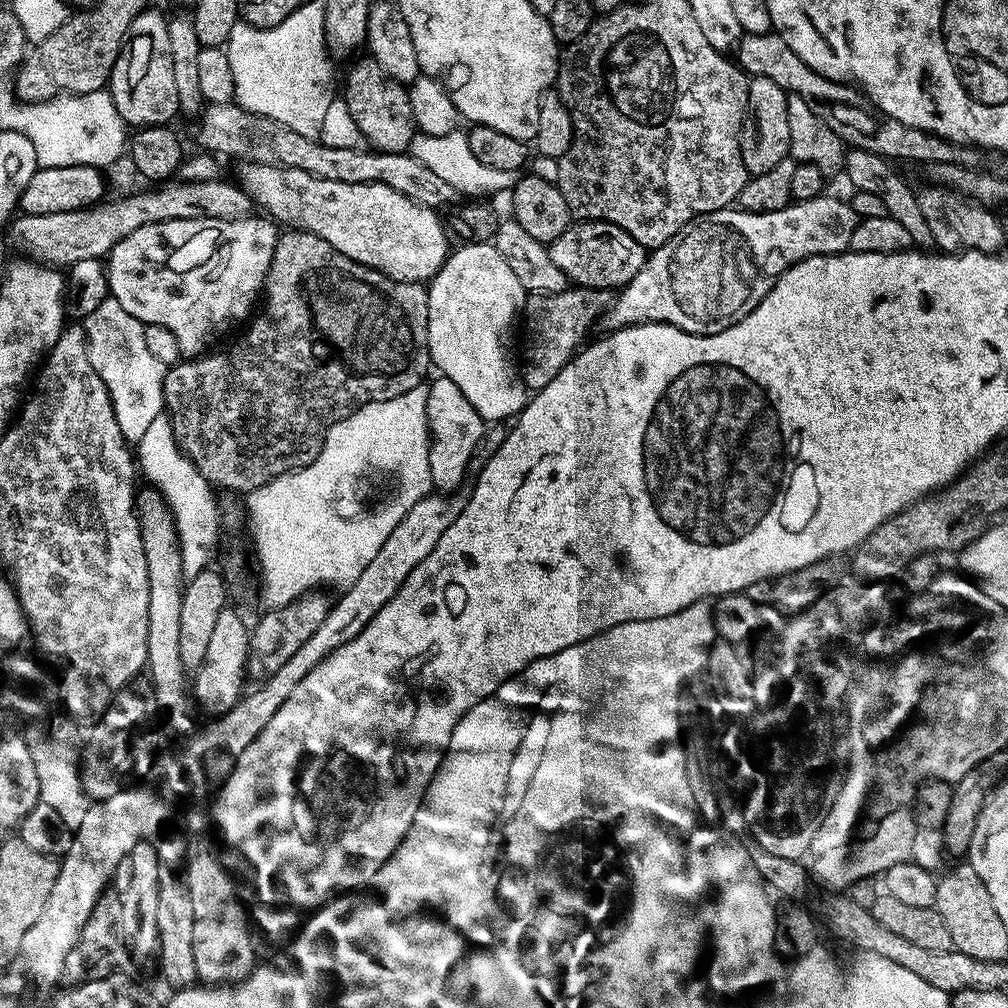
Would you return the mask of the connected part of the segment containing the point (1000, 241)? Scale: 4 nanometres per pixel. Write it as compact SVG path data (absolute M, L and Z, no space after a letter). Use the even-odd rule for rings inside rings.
M947 186L935 187L919 189L918 195L922 206L922 218L926 218L933 245L941 253L951 254L957 250L999 252L1005 247L1004 228L1000 225L999 218L992 213L995 211L969 200Z

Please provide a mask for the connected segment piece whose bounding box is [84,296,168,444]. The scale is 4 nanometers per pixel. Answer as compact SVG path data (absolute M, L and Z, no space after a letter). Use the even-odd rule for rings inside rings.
M111 296L86 317L84 329L91 365L106 383L119 430L128 443L137 444L149 425L165 411L164 382L168 366L147 349L141 320L123 310L121 303Z

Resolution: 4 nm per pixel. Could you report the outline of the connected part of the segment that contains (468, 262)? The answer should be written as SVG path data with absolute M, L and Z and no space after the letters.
M492 242L461 244L437 270L427 285L427 290L428 359L431 367L439 375L450 378L450 382L454 382L454 386L458 386L458 390L466 394L466 402L470 402L470 406L474 406L474 410L478 410L478 414L486 422L511 421L519 417L521 410L528 405L530 392L524 386L517 365L515 368L508 357L508 327L524 307L526 289L522 282L518 282L514 270L506 266L506 258L498 254L495 243Z

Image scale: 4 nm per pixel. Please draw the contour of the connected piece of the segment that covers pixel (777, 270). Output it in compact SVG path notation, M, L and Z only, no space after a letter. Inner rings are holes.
M831 194L813 200L797 200L773 212L745 212L736 206L709 212L691 220L679 236L670 238L670 242L645 259L642 270L619 291L617 296L620 297L609 303L602 324L608 330L635 324L672 324L695 336L718 334L753 312L787 268L811 256L835 256L837 252L849 251L857 223L851 203L847 199L835 200Z

